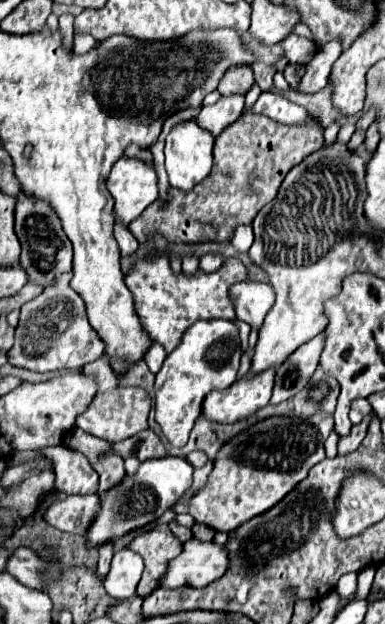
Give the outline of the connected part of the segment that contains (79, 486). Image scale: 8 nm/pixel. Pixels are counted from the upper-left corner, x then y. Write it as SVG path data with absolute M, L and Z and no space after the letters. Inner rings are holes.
M54 446L42 450L52 462L56 472L56 486L66 494L96 494L98 474L82 452L66 446Z

